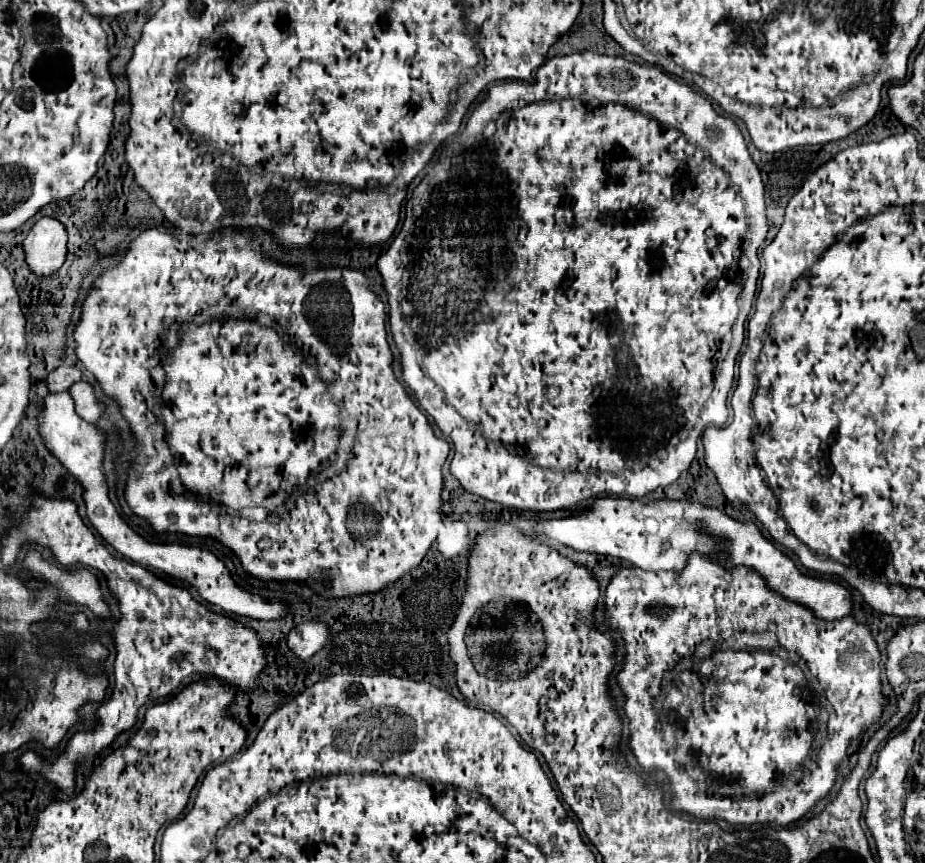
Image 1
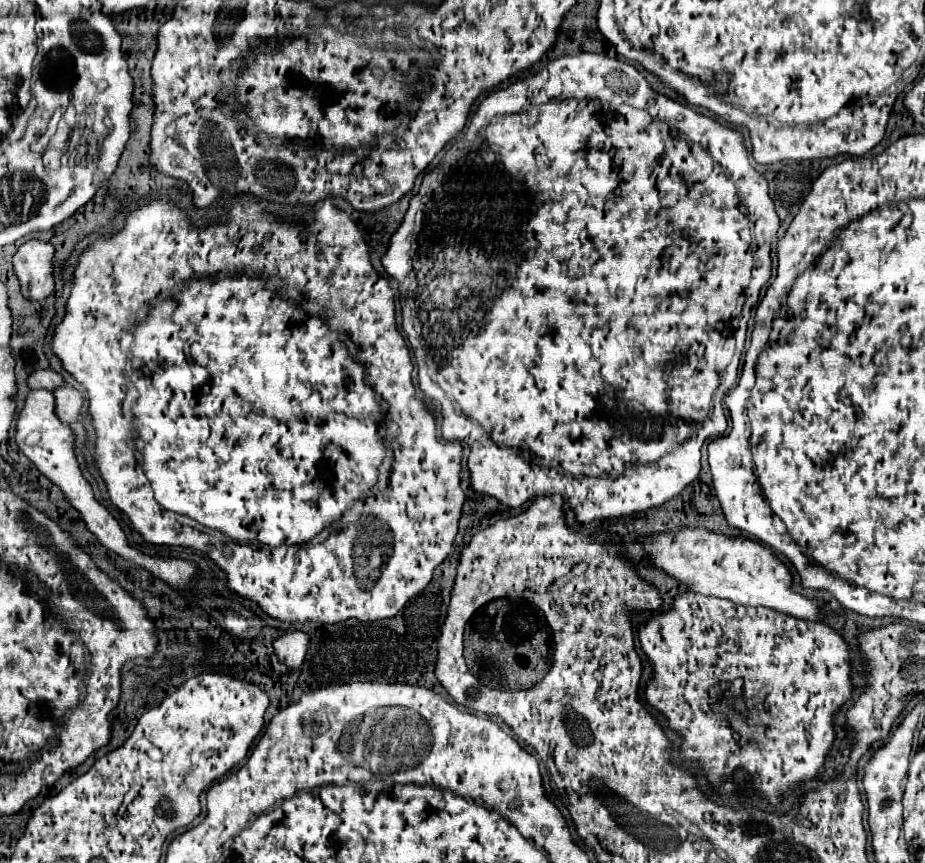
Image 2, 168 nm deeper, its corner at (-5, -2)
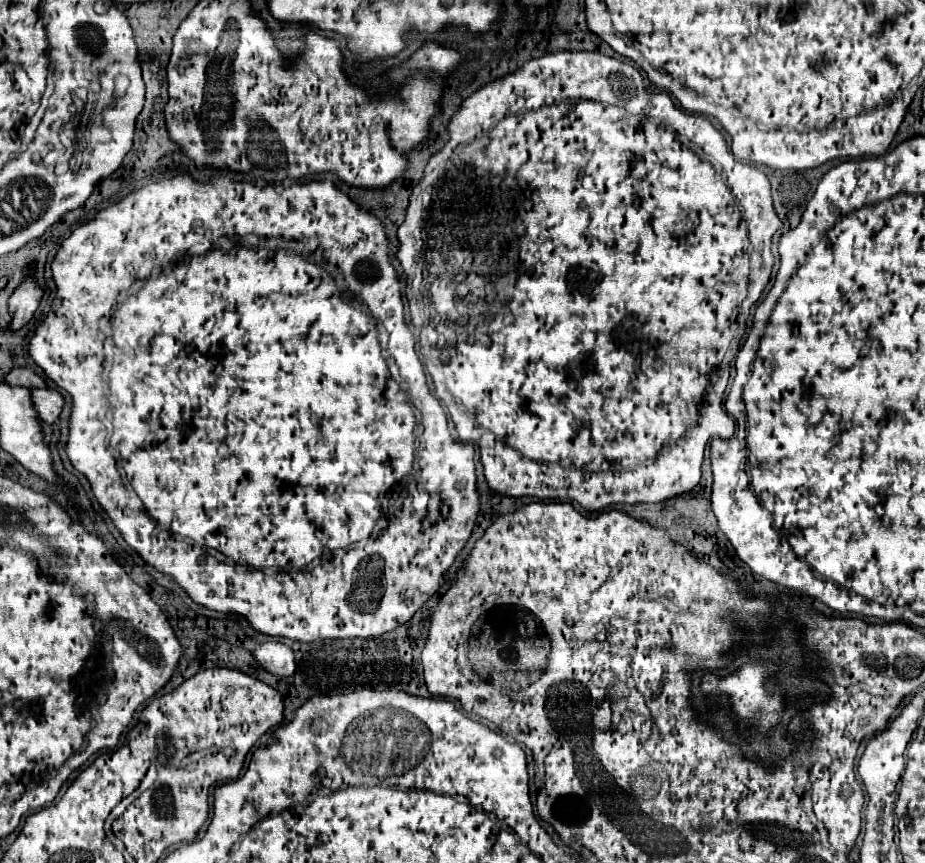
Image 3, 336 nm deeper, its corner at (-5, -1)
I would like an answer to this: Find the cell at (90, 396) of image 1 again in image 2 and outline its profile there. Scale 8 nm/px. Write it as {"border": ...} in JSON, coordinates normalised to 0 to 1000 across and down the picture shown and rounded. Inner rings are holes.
{"border":[[[63,448],[56,453],[61,462],[61,481],[67,490],[80,490],[86,488],[86,472],[89,472],[89,455],[78,448]]]}

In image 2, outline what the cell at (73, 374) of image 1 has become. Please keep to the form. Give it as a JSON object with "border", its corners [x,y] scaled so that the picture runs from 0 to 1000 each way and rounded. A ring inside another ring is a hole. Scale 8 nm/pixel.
{"border":[[[45,428],[45,430],[35,430],[30,435],[28,444],[30,444],[32,451],[52,451],[52,453],[58,453],[61,444],[69,444],[69,441],[56,428]]]}

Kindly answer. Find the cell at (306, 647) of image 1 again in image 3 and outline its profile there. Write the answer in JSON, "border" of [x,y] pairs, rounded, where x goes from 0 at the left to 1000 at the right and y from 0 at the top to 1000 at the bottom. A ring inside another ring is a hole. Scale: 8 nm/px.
{"border":[[[301,742],[285,744],[283,749],[279,749],[275,753],[275,760],[290,779],[294,779],[298,783],[316,783],[320,776],[316,751]]]}

